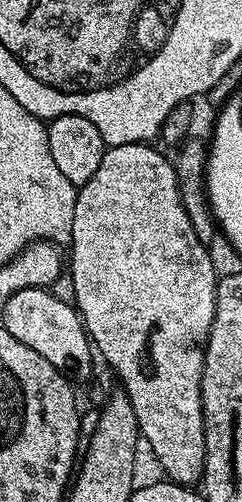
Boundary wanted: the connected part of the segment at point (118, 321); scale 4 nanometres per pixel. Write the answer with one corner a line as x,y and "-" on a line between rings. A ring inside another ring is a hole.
148,143
106,147
103,162
99,162
99,170
91,174
87,183
80,185
75,202
75,222
71,226
71,238
67,245
67,275
69,281
73,283
72,303
77,309
78,316
81,317
81,323
85,325
85,333
89,336
96,355
102,356
109,363
125,397
131,402
137,419
137,431
143,437
144,443
145,440
149,443
158,466
166,472
162,473
172,483
186,486
196,485
196,480
198,483
205,474
205,419
201,409
201,375
205,361
205,343
209,340
211,322
217,309
219,279
215,270
211,268
208,254
203,242
195,238
191,218
187,218
187,210
183,210
181,205
173,160
161,152
156,152

